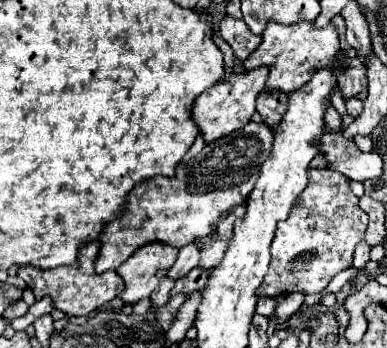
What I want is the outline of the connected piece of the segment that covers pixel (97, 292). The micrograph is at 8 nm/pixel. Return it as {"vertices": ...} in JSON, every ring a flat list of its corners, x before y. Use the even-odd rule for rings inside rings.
{"vertices":[[91,241,85,247,79,249,79,261,81,265,77,269,73,267,57,267,57,269,39,269,39,267,19,267,19,277,31,287,35,299,41,299,45,295,49,295,53,299,53,305,57,309,61,309,63,313,67,313,69,317,77,317,77,315,89,315,91,311,95,311,97,307,109,303,111,299,119,297,123,293,123,279,119,279,119,275,115,271,107,271,107,273,95,273,95,261,101,249,101,241]]}

